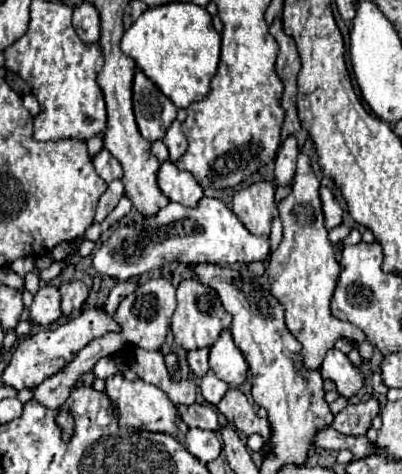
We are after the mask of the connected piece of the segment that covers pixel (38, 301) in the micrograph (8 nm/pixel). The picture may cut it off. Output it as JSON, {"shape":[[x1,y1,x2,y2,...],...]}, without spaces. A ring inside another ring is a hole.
{"shape":[[44,286,36,292,30,306,30,320,40,326,50,326,62,316,60,312,60,294,56,286]]}

